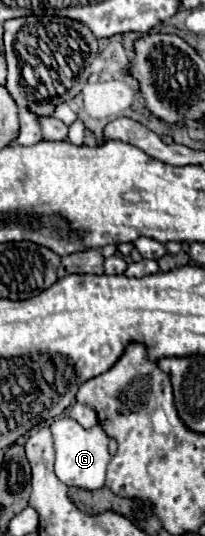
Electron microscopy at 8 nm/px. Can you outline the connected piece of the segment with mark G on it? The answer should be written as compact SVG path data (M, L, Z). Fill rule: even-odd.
M68 416L56 418L50 430L54 436L54 448L56 448L56 476L68 486L78 486L84 490L102 488L106 478L106 466L110 462L106 432L100 426L86 430Z

